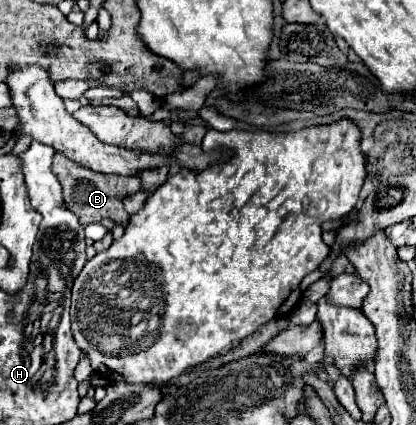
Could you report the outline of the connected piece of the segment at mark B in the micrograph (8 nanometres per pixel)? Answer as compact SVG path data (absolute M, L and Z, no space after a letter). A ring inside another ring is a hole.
M54 154L52 172L62 184L66 208L78 216L82 226L88 226L92 222L100 222L108 230L112 230L116 224L120 224L122 228L128 226L130 214L124 210L122 202L124 202L126 196L132 196L132 194L136 194L140 190L140 180L136 176L116 176L116 174L92 172L92 170L88 170L84 166L74 164L72 160L64 158L62 154Z

